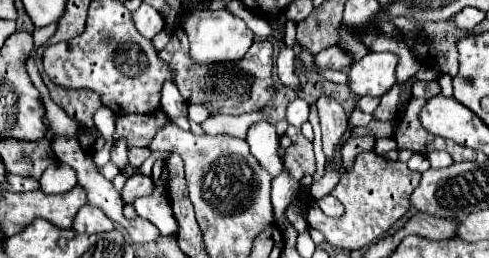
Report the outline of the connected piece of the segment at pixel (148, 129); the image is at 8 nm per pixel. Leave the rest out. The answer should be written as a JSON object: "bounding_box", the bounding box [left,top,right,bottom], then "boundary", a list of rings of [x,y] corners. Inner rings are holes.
{"bounding_box":[113,110,167,147],"boundary":[[[157,110],[148,115],[115,115],[115,133],[113,141],[125,139],[127,147],[147,147],[151,143],[160,127],[167,121],[167,116],[162,110]]]}

